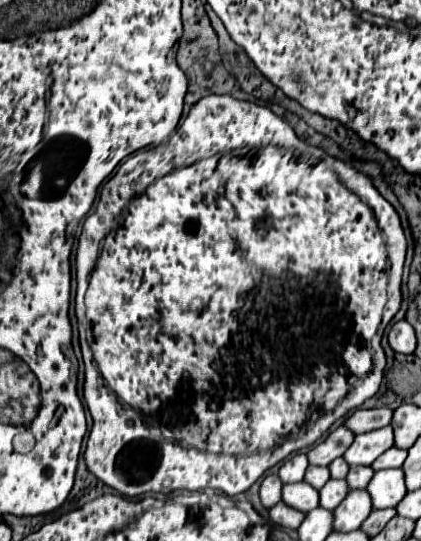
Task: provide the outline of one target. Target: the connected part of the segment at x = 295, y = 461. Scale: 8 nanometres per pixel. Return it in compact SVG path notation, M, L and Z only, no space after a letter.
M298 453L298 455L294 455L292 459L288 459L288 461L286 461L286 463L280 467L278 475L282 477L282 481L284 481L284 483L302 481L308 465L310 465L310 463L308 463L308 457L306 457L306 453Z

